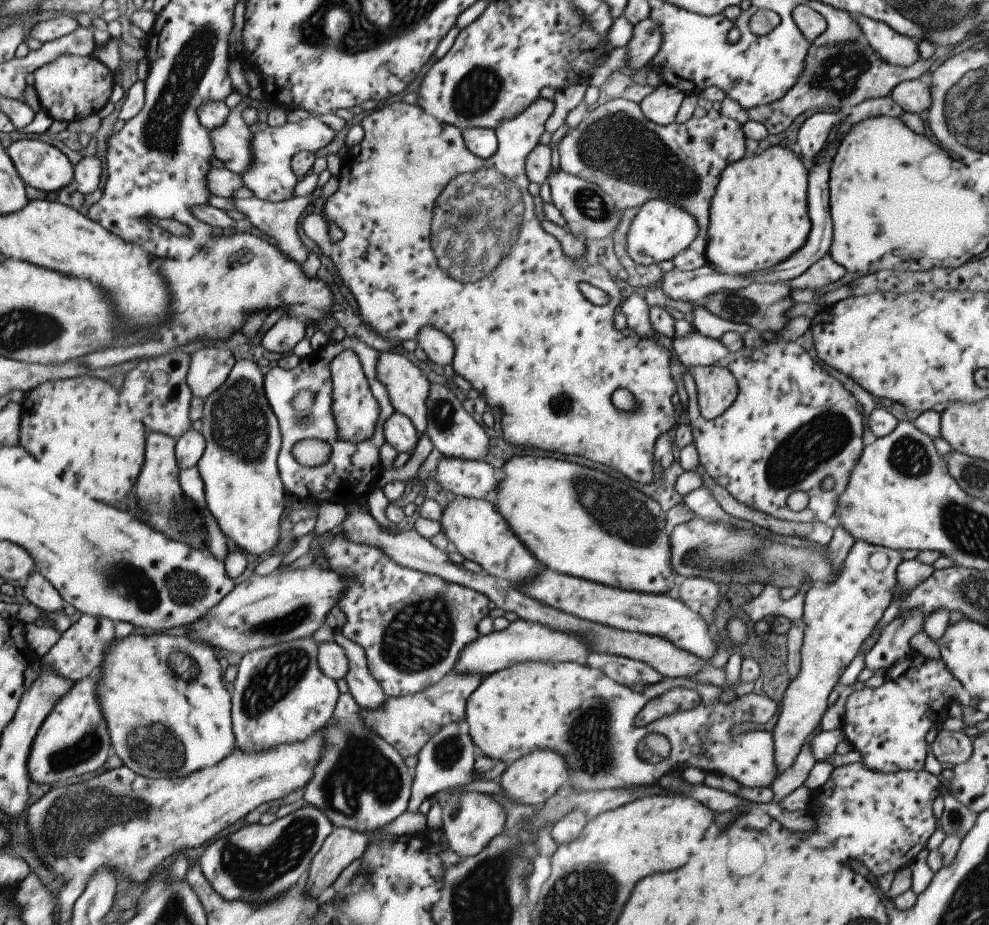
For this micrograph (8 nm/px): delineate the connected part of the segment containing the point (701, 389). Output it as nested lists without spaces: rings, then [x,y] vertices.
[[[693,367],[691,376],[694,378],[698,396],[698,409],[705,420],[719,416],[731,403],[737,394],[734,376],[723,367]]]

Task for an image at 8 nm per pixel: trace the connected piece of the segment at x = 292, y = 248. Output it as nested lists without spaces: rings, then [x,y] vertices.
[[[309,195],[305,196],[294,196],[289,197],[287,200],[270,203],[269,201],[264,201],[258,199],[257,197],[250,197],[246,199],[236,199],[234,197],[229,197],[229,202],[233,204],[233,208],[237,212],[241,212],[244,218],[247,218],[251,222],[252,226],[256,226],[263,234],[269,236],[269,238],[274,238],[276,242],[276,247],[291,260],[301,263],[305,260],[308,251],[305,249],[300,239],[297,237],[297,232],[295,231],[296,222],[299,222],[299,216],[303,214],[303,210],[307,208],[307,205],[313,201]]]

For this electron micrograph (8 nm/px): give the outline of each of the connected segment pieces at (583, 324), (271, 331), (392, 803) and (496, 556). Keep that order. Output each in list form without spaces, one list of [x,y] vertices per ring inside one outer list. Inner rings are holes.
[[[537,97],[523,112],[513,118],[501,121],[496,129],[496,151],[486,159],[481,160],[478,156],[469,152],[464,145],[462,134],[457,127],[437,122],[431,115],[419,108],[419,105],[408,105],[403,101],[386,102],[378,105],[370,114],[367,114],[360,122],[364,137],[359,144],[353,145],[346,150],[340,158],[340,168],[336,175],[337,190],[327,197],[320,206],[318,213],[311,213],[300,222],[305,236],[311,238],[322,254],[327,256],[349,292],[354,296],[359,308],[359,318],[369,330],[387,339],[394,344],[411,340],[416,337],[421,327],[433,327],[441,329],[451,340],[454,346],[452,358],[452,370],[458,376],[467,380],[479,391],[479,397],[489,405],[491,413],[499,411],[501,414],[500,425],[502,426],[502,439],[515,444],[515,446],[533,446],[539,450],[560,452],[561,454],[577,454],[583,458],[589,458],[593,462],[605,464],[623,476],[638,482],[647,484],[651,482],[651,466],[654,463],[654,446],[657,438],[664,433],[675,430],[672,404],[670,396],[676,392],[675,383],[670,373],[672,356],[670,352],[649,337],[642,337],[634,330],[625,327],[622,330],[613,328],[613,318],[618,312],[624,298],[620,295],[605,269],[599,265],[579,268],[571,259],[565,258],[558,240],[547,234],[541,223],[537,222],[537,216],[533,212],[532,196],[527,193],[529,181],[525,176],[524,162],[529,151],[538,143],[539,136],[544,131],[543,123],[553,112],[553,99]],[[334,224],[343,231],[343,237],[339,241],[332,242],[329,239],[329,226]],[[587,282],[595,288],[599,288],[609,296],[609,300],[603,306],[593,305],[587,301],[579,291],[577,284]],[[615,389],[627,389],[636,398],[638,407],[630,413],[622,413],[613,408],[611,395]]]
[[[282,316],[271,326],[260,340],[260,350],[269,352],[291,352],[293,346],[305,336],[306,322],[295,317]]]
[[[347,691],[339,693],[332,720],[325,728],[321,758],[314,768],[311,780],[303,788],[303,798],[312,807],[318,808],[334,827],[345,827],[362,833],[366,835],[367,844],[371,845],[383,839],[385,841],[396,839],[382,835],[382,829],[406,811],[412,773],[397,751],[364,725],[358,716],[358,710],[358,704]]]
[[[456,496],[442,509],[437,522],[450,548],[459,552],[464,560],[479,564],[483,573],[506,580],[513,588],[532,579],[533,574],[540,574],[533,556],[511,534],[508,524],[494,506],[484,499]]]

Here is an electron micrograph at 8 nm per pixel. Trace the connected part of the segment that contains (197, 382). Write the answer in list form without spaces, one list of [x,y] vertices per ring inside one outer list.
[[[228,345],[201,348],[189,356],[186,383],[193,397],[204,399],[229,374],[235,362]]]

